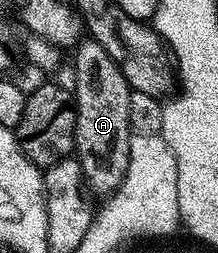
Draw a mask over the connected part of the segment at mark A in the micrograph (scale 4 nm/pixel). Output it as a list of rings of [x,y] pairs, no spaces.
[[[89,37],[81,38],[74,48],[74,54],[76,54],[76,87],[74,86],[76,146],[74,155],[80,160],[87,186],[93,192],[96,190],[110,193],[115,190],[128,168],[128,143],[134,134],[130,125],[130,97],[133,90],[129,87],[126,77],[123,76],[122,69],[118,67],[113,57],[102,49],[98,41]]]

